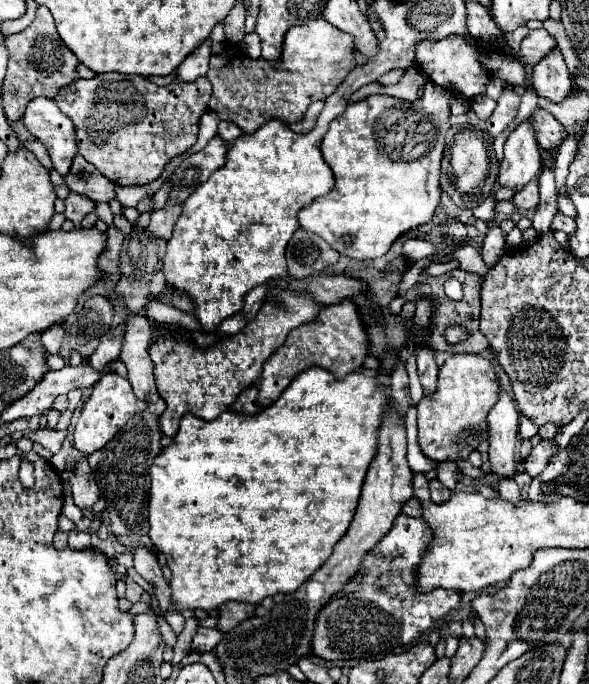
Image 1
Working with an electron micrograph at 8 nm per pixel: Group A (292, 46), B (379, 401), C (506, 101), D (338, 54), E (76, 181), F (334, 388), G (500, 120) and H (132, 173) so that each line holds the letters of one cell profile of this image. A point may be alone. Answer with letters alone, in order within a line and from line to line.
A D
B F
C G
E
H

